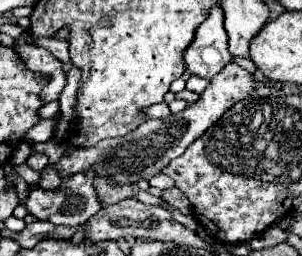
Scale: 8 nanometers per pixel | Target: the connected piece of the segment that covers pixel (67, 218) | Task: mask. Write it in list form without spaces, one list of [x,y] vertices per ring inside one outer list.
[[[85,170],[81,174],[75,174],[71,180],[61,182],[61,186],[53,192],[41,190],[41,188],[33,188],[29,192],[29,196],[21,202],[29,214],[33,214],[37,220],[49,220],[53,224],[65,224],[65,226],[77,226],[89,220],[89,216],[93,216],[101,204],[97,202],[95,190],[93,190],[93,170]]]

